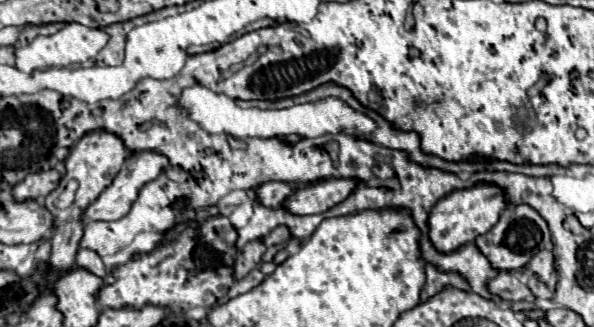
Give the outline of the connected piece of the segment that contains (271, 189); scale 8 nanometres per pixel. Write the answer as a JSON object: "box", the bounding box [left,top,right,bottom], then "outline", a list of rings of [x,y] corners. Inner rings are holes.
{"box":[256,182,292,208],"outline":[[[266,182],[256,188],[256,202],[266,208],[278,208],[286,196],[290,196],[292,186],[284,182]]]}

